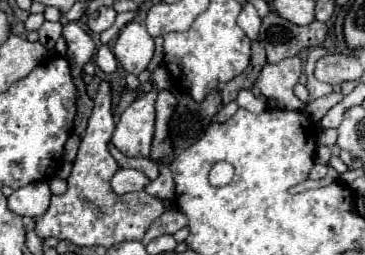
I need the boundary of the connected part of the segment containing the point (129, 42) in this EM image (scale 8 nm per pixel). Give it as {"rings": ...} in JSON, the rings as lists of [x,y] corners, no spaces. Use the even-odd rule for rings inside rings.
{"rings":[[[133,20],[121,30],[113,54],[127,72],[139,76],[153,58],[153,38],[143,24]]]}

